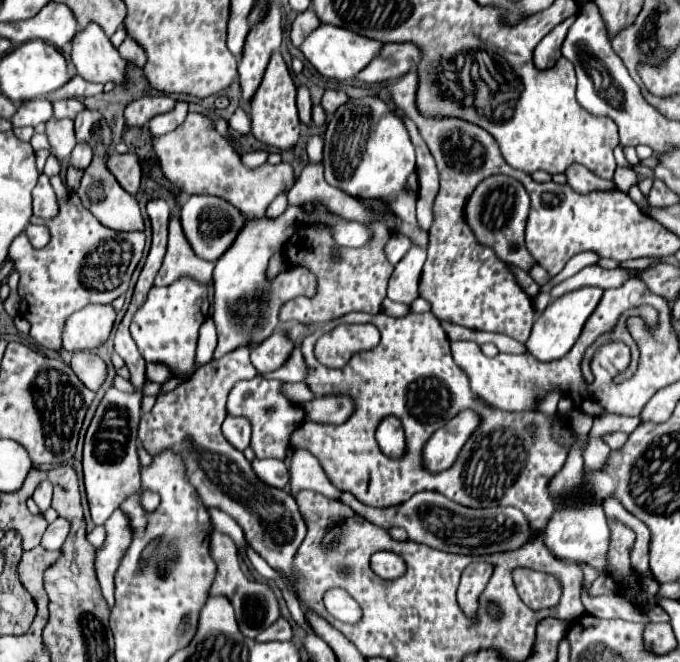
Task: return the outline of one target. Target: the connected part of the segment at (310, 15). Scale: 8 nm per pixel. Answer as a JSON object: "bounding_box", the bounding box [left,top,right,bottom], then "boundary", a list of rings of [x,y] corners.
{"bounding_box":[290,10,320,46],"boundary":[[[306,10],[302,14],[296,16],[296,20],[292,22],[292,32],[290,32],[290,38],[292,38],[292,44],[294,46],[300,46],[304,42],[304,38],[316,30],[316,26],[320,26],[320,20],[316,18],[316,14],[312,10]]]}

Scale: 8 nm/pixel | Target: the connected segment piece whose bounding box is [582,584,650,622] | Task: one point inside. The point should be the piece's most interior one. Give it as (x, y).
(608, 606)

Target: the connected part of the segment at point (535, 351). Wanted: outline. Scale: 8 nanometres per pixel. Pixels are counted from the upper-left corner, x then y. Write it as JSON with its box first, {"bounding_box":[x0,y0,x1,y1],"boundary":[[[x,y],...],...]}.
{"bounding_box":[526,286,604,362],"boundary":[[[588,286],[588,288],[572,290],[572,292],[556,298],[552,304],[548,304],[552,300],[550,294],[548,292],[540,292],[538,298],[536,298],[536,312],[542,312],[542,314],[538,314],[538,318],[536,318],[534,326],[532,326],[532,334],[530,334],[528,342],[526,342],[528,352],[532,356],[536,356],[538,360],[542,360],[542,362],[550,362],[550,360],[562,358],[574,346],[574,342],[578,340],[584,322],[596,310],[598,302],[602,300],[602,294],[604,294],[602,288]]]}

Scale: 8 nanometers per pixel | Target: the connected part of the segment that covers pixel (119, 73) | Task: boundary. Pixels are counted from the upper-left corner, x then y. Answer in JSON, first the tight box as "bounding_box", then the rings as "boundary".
{"bounding_box":[70,22,126,84],"boundary":[[[90,22],[86,28],[78,30],[72,38],[70,58],[76,66],[76,72],[90,82],[114,82],[122,84],[126,62],[120,58],[118,50],[112,46],[104,30]]]}

